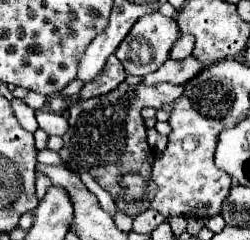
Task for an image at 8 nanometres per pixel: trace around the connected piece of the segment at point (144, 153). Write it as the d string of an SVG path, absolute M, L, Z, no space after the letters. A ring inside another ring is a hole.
M121 82L121 84L119 84L119 88L115 88L115 90L113 90L113 92L109 92L109 94L103 94L103 96L97 96L97 98L91 98L91 100L85 100L85 102L77 102L77 104L73 104L73 106L71 106L71 108L69 108L69 110L67 110L67 120L69 120L69 130L67 130L67 134L65 134L65 136L63 136L63 142L65 142L65 146L63 146L63 148L61 148L61 152L59 152L59 154L61 154L61 158L63 158L63 162L65 162L65 164L67 164L67 168L69 168L69 170L73 170L73 172L91 172L91 174L93 174L93 176L95 176L95 178L97 178L97 182L99 182L99 184L101 184L101 188L105 188L105 190L107 190L107 192L109 192L109 194L111 194L111 196L113 196L113 200L115 200L115 204L116 204L116 206L117 206L117 207L118 207L118 209L119 209L119 210L123 210L123 212L125 212L125 214L127 214L127 215L128 215L128 216L130 216L130 217L131 217L131 218L133 218L133 216L136 216L136 215L137 215L137 214L139 214L139 212L143 212L143 211L145 211L145 210L148 210L148 209L150 209L150 208L151 208L151 204L150 204L150 201L151 201L151 200L152 200L152 199L153 199L153 198L154 198L154 196L155 196L155 192L157 192L157 185L156 185L156 184L153 184L153 183L152 183L152 182L151 182L151 181L150 181L150 183L149 183L149 174L151 174L151 166L153 166L153 158L155 158L155 154L153 154L153 150L151 150L151 148L149 148L149 146L147 146L147 140L145 140L145 124L143 124L143 116L141 116L141 110L143 110L143 108L147 108L147 106L153 106L153 104L171 104L171 102L173 102L173 100L175 100L175 98L177 98L177 96L181 96L181 92L183 92L183 86L173 86L173 84L157 84L157 86L143 86L143 84L137 84L137 86L129 86L129 84L125 84L125 82ZM129 172L133 172L133 174L141 174L141 176L143 176L143 178L145 178L145 182L148 182L148 183L149 183L149 184L148 184L148 189L147 189L147 192L146 192L146 194L145 194L145 198L143 198L143 200L141 200L141 201L137 201L137 202L133 202L133 201L131 201L131 202L129 202L129 201L127 201L127 198L125 198L125 194L123 194L123 186L121 186L121 182L123 182L123 176L125 176L125 174L129 174Z

